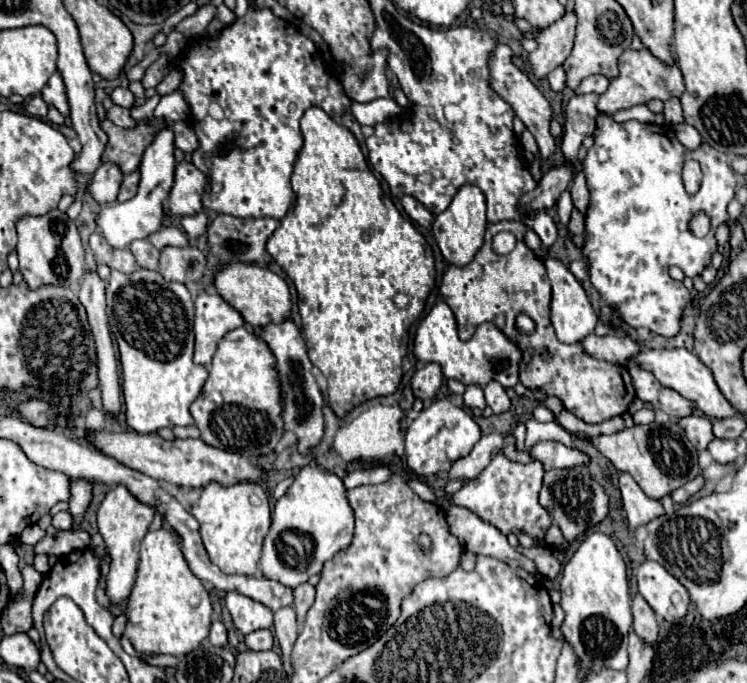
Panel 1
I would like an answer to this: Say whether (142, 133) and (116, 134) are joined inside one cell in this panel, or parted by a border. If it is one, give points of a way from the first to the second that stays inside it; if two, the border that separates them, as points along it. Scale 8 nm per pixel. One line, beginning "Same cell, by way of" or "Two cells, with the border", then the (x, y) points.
Same cell, by way of (129, 136)

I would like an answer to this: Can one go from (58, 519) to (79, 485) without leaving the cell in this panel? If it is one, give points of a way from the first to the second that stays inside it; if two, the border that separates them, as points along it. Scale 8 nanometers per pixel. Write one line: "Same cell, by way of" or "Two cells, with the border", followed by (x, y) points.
Two cells, with the border (68, 511), (71, 513), (71, 516), (73, 517), (73, 529)

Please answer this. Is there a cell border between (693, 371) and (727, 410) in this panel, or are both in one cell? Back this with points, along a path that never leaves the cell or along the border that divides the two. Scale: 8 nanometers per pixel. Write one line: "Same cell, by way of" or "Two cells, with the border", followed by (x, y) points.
Same cell, by way of (714, 404)

